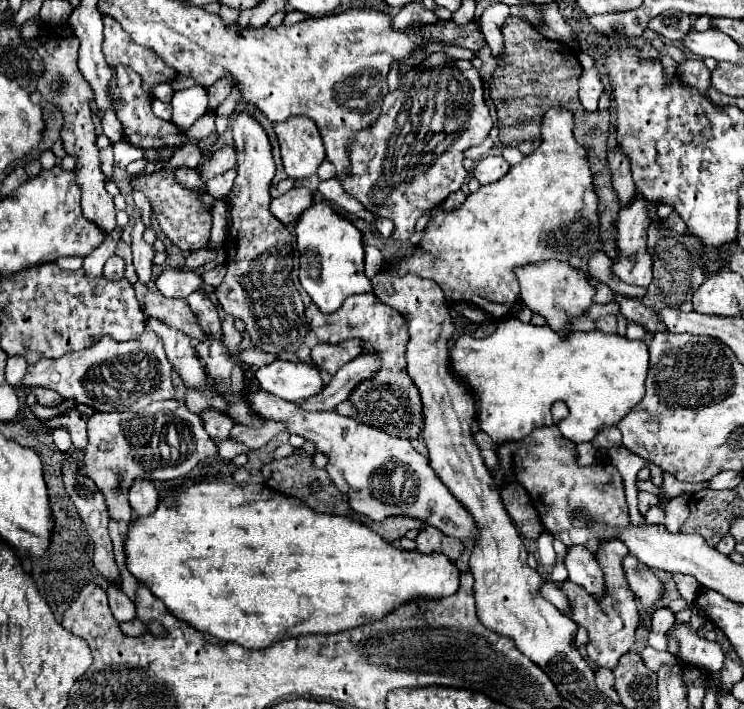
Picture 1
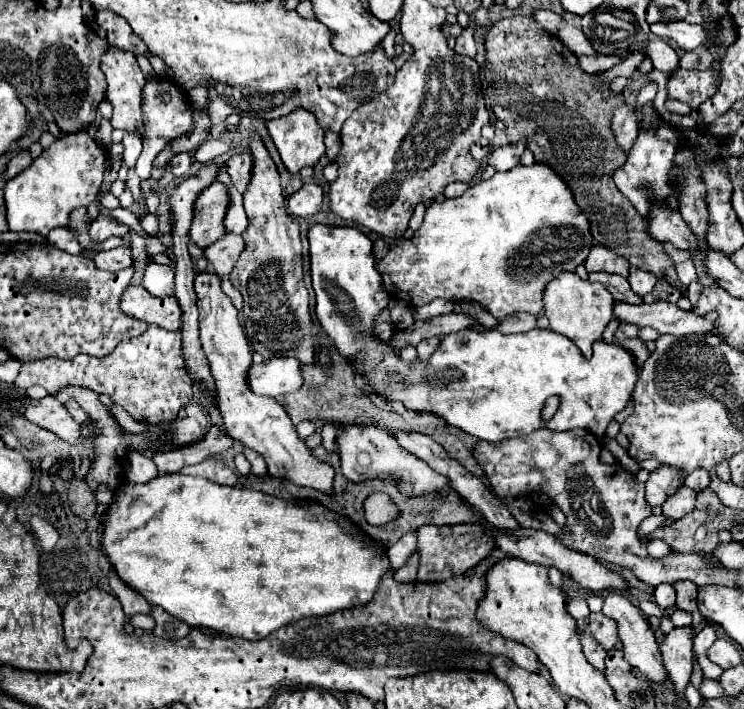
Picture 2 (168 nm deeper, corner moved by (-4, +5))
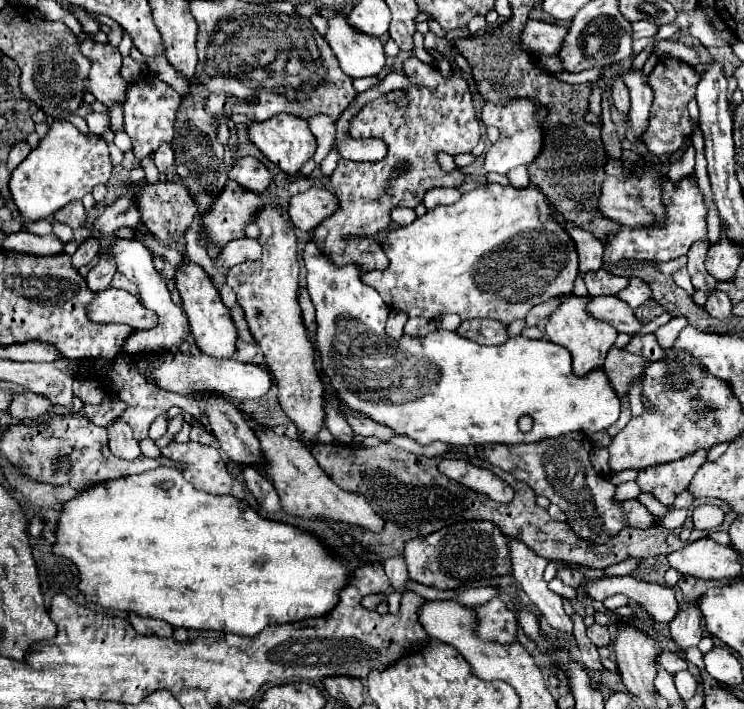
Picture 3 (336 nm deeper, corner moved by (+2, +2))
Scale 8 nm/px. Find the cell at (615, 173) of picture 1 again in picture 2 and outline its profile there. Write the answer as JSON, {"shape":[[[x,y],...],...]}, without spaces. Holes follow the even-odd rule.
{"shape":[[[621,104],[613,114],[613,126],[611,128],[613,128],[617,144],[625,152],[629,152],[633,142],[637,140],[637,132],[639,132],[639,122],[637,122],[635,110],[627,104]]]}

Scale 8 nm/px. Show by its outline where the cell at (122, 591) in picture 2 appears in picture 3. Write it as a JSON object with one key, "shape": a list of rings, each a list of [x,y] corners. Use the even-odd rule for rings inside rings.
{"shape":[[[127,613],[129,623],[133,625],[133,629],[139,635],[159,635],[159,637],[171,637],[173,627],[161,619],[153,619],[153,617],[139,617],[135,613]]]}

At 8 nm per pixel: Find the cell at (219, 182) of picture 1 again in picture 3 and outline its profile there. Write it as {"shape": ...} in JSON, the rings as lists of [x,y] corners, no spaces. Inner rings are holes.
{"shape":[[[241,157],[229,169],[229,179],[237,181],[243,189],[261,195],[271,185],[273,175],[267,171],[267,167],[259,159],[255,159],[255,157]]]}

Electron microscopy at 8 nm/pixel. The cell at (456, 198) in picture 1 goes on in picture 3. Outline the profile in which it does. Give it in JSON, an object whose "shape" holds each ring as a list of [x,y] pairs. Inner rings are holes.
{"shape":[[[431,189],[425,195],[425,205],[427,209],[435,207],[435,205],[443,205],[443,203],[455,203],[461,197],[459,189]]]}

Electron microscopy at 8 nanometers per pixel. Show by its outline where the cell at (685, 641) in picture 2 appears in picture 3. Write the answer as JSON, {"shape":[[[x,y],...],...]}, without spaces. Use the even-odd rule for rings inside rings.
{"shape":[[[687,605],[671,623],[669,623],[669,633],[673,643],[679,647],[681,653],[685,653],[685,649],[695,647],[701,637],[701,613],[699,607],[695,605]]]}

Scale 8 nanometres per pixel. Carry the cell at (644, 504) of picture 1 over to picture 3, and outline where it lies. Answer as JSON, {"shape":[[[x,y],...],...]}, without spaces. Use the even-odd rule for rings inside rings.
{"shape":[[[697,451],[681,461],[671,461],[667,465],[653,465],[639,471],[637,485],[645,493],[653,493],[657,501],[671,507],[675,495],[687,489],[689,481],[697,473],[697,469],[705,463],[707,451]]]}

